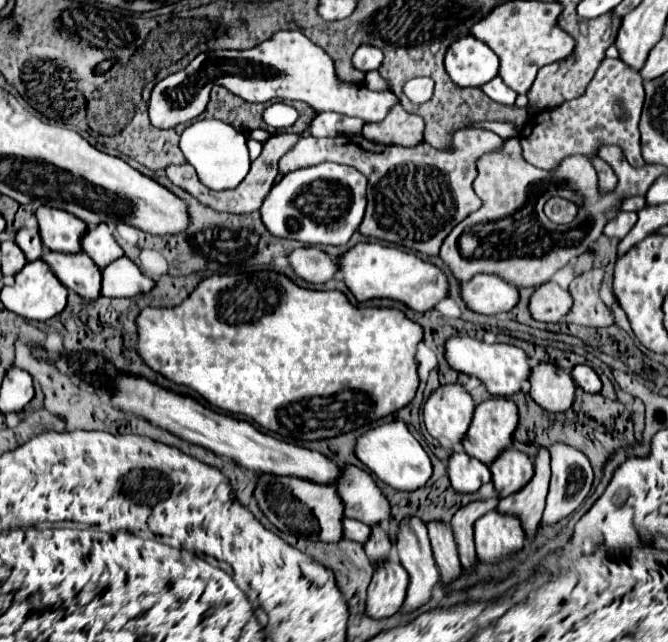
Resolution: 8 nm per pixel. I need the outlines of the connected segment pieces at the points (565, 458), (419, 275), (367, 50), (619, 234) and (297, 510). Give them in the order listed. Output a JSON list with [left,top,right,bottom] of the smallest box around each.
[[540,444,594,526],[338,242,448,312],[352,46,384,72],[604,212,636,240],[254,474,344,542]]

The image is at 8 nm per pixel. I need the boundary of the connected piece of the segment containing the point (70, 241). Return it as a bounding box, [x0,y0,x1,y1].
[36,206,86,252]

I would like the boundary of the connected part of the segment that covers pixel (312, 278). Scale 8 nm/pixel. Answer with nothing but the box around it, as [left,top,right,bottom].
[288,248,336,284]

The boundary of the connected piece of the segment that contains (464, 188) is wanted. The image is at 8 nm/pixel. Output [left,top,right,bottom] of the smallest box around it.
[278,128,502,256]

